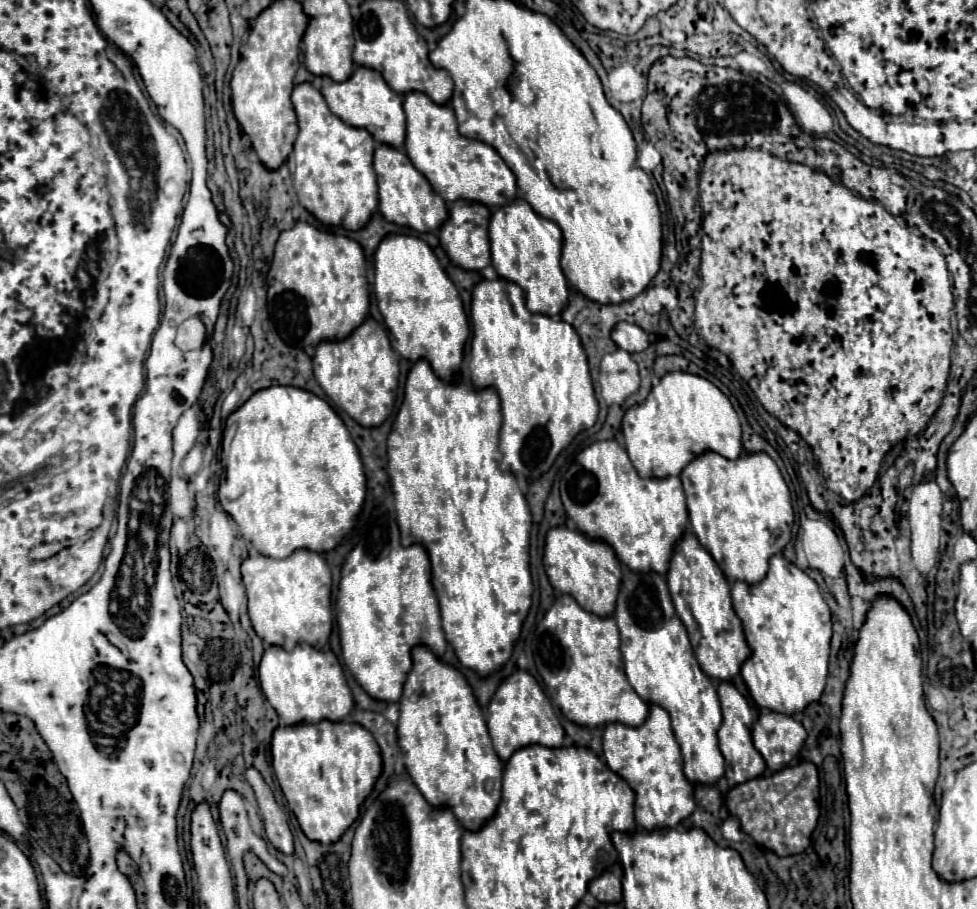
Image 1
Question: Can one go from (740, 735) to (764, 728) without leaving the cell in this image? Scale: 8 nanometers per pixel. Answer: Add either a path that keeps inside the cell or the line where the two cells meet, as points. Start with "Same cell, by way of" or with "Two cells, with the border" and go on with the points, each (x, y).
Two cells, with the border (755, 718), (755, 723), (751, 727), (751, 737), (755, 749), (762, 755), (763, 761), (766, 763), (768, 772)

